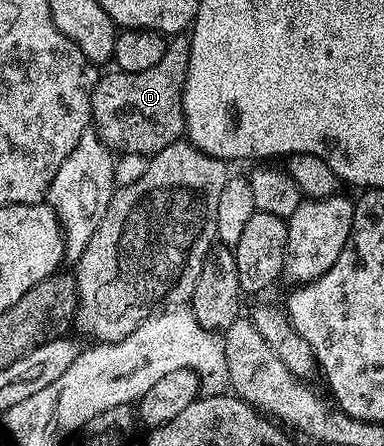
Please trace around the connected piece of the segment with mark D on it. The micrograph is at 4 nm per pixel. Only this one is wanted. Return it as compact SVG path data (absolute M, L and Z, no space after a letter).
M176 36L167 43L161 59L153 67L145 70L126 72L113 69L113 74L104 74L90 90L90 122L96 137L101 138L105 146L120 150L148 150L155 152L171 142L181 141L184 134L184 113L180 107L180 92L184 80L184 71L188 64L188 43L183 37Z

